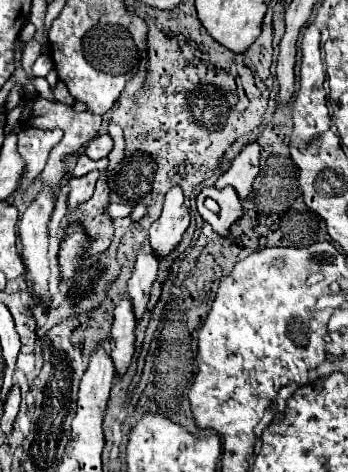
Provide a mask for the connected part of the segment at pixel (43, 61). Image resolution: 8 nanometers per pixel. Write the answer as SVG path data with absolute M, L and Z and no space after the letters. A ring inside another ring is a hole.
M40 55L40 57L36 59L34 67L32 67L32 71L34 71L36 77L46 77L50 69L52 69L52 59L50 59L48 55Z

